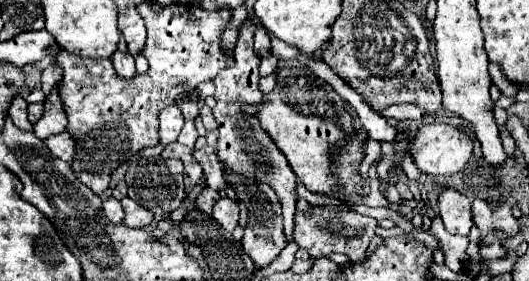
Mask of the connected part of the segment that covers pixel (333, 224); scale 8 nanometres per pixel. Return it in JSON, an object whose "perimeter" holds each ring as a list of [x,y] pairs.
{"perimeter":[[[311,207],[309,215],[297,213],[295,215],[295,243],[309,251],[311,257],[325,257],[327,253],[343,253],[349,257],[351,263],[365,263],[367,261],[367,247],[371,237],[375,235],[377,221],[359,213],[347,211],[325,211],[319,207]]]}

